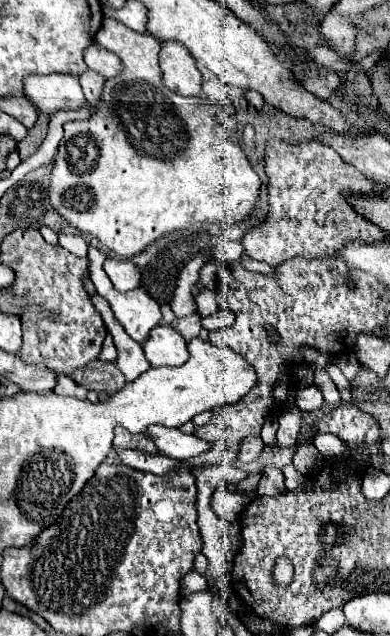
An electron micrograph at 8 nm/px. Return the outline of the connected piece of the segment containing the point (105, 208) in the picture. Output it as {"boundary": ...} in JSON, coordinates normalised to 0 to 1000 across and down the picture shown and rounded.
{"boundary":[[[267,27],[262,42],[251,46],[246,58],[241,58],[267,77],[287,80],[292,86],[303,86],[313,93],[313,112],[292,121],[292,124],[272,124],[256,159],[241,168],[241,178],[226,190],[179,190],[164,193],[164,215],[149,228],[149,241],[138,247],[138,263],[128,272],[128,322],[149,332],[149,338],[159,338],[185,357],[195,357],[200,363],[215,363],[236,373],[246,373],[262,385],[272,385],[277,392],[287,392],[292,398],[303,398],[318,407],[338,407],[344,401],[364,398],[390,379],[400,379],[405,373],[415,373],[421,366],[451,363],[451,360],[482,360],[503,351],[518,347],[559,347],[569,354],[595,354],[595,351],[621,351],[636,347],[641,338],[656,329],[656,313],[662,313],[662,297],[667,297],[667,281],[651,272],[646,259],[636,256],[615,225],[610,225],[610,200],[605,200],[605,171],[600,165],[544,165],[544,162],[508,162],[508,159],[533,159],[518,153],[472,153],[456,149],[446,143],[436,143],[431,137],[421,137],[415,131],[415,112],[405,102],[405,80],[410,80],[410,64],[395,61],[379,52],[349,52],[338,46],[328,46],[323,39],[313,39],[297,30]]]}

